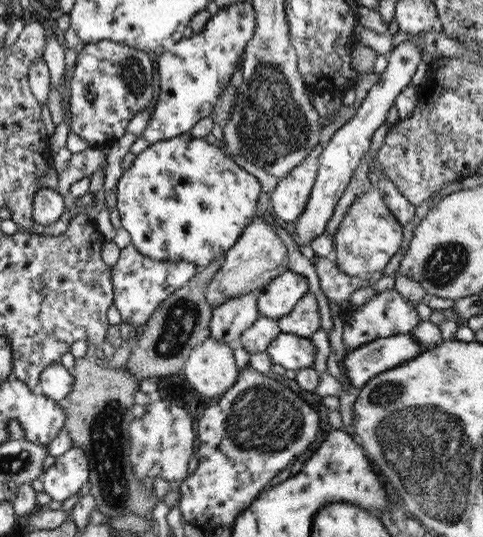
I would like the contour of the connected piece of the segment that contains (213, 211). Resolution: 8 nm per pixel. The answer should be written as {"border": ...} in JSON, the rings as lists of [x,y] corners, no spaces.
{"border":[[[190,132],[150,144],[136,155],[129,169],[123,170],[115,188],[122,227],[129,232],[131,243],[141,254],[157,261],[189,261],[199,268],[225,258],[243,229],[253,220],[262,192],[259,180],[228,153],[204,138],[195,138]]]}

